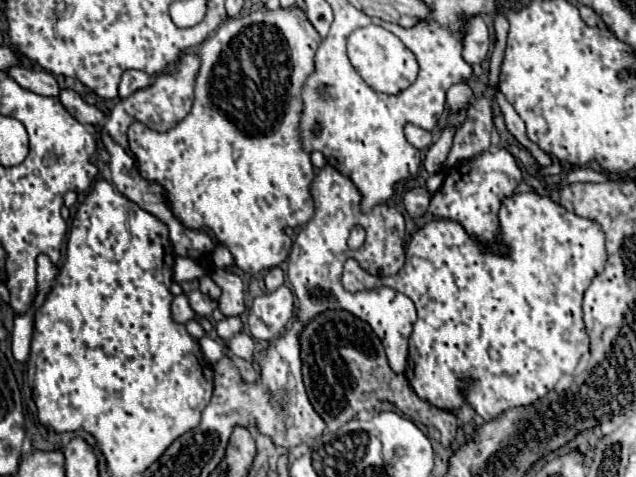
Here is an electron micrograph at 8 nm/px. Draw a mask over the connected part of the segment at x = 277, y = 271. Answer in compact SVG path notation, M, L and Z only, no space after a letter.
M273 267L273 269L269 269L267 275L265 275L265 285L267 285L269 291L275 291L277 287L283 285L283 279L285 279L285 275L283 275L281 267Z

